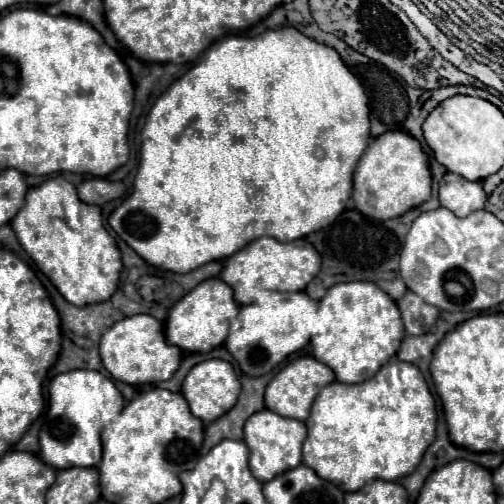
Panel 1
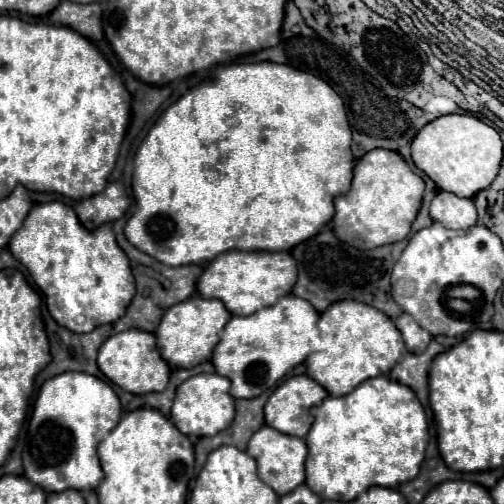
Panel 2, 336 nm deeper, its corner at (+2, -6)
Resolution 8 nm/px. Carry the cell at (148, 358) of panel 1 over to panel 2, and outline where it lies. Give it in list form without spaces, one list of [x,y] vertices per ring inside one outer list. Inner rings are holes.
[[[125,330],[119,334],[113,334],[107,338],[97,356],[99,370],[119,388],[131,394],[149,394],[149,392],[161,392],[165,390],[169,382],[169,366],[167,362],[157,354],[155,336],[151,332],[143,330]]]

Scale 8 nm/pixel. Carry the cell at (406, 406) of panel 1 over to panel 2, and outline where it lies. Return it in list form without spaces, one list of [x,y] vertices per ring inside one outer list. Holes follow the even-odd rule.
[[[387,376],[369,378],[347,396],[325,398],[325,402],[313,408],[313,418],[315,418],[313,426],[305,438],[309,448],[309,456],[305,462],[307,486],[323,500],[349,502],[371,486],[397,488],[399,484],[409,482],[417,476],[425,456],[429,434],[427,434],[425,410],[411,388]]]

